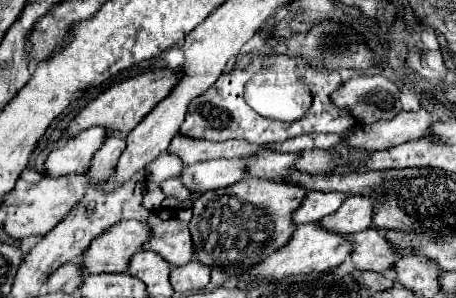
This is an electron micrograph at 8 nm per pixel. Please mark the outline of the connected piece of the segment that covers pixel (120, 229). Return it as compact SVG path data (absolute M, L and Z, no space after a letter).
M119 221L109 229L109 233L103 233L103 237L97 237L93 245L83 253L83 265L85 273L123 273L129 267L131 257L143 247L143 243L151 237L151 227L141 221Z

